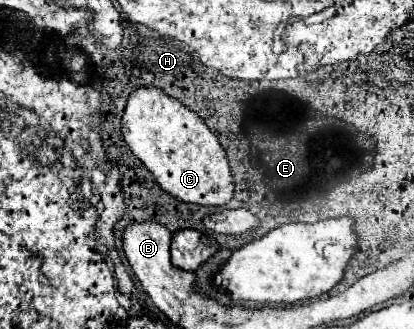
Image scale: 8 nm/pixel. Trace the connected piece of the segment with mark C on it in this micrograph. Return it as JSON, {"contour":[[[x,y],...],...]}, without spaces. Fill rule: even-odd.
{"contour":[[[139,87],[131,93],[121,131],[133,155],[153,173],[159,187],[183,203],[223,207],[233,199],[233,177],[223,147],[203,119],[159,89]]]}

